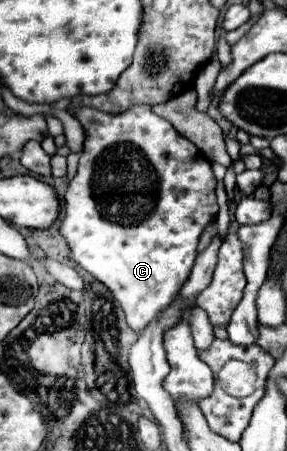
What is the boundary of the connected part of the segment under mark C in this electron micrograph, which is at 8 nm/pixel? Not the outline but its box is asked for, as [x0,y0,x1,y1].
[60,104,218,334]

